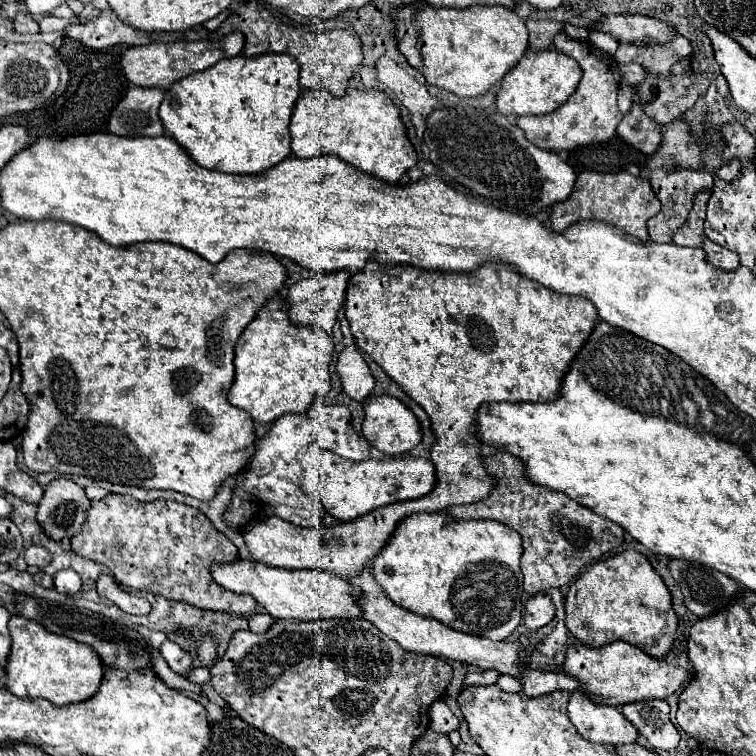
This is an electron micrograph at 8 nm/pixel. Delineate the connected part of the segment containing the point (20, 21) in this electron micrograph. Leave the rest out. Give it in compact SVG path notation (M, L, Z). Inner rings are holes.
M16 13L12 23L14 23L16 33L38 33L40 31L38 23L32 17L28 17L26 13Z

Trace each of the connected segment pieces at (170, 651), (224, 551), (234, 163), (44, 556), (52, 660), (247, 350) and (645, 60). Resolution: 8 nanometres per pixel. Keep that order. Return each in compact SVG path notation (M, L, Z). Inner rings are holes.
M164 641L160 647L160 653L176 675L180 675L184 679L188 677L187 672L193 668L193 659L187 650L176 645L174 641Z
M114 493L102 501L92 501L92 509L88 511L82 531L72 539L72 551L110 567L112 573L116 575L116 581L134 589L154 591L158 595L184 601L206 611L212 609L236 615L252 615L256 611L256 599L252 599L250 595L236 595L226 591L214 581L210 571L212 569L210 565L220 563L220 559L238 559L238 549L222 533L218 533L198 509L188 507L184 503L164 499L152 503L140 503L128 495L114 495Z
M264 53L264 55L258 55L258 57L246 57L246 55L238 55L238 57L226 57L222 61L218 61L216 65L212 65L210 69L204 69L200 73L192 73L184 79L180 79L178 83L174 83L166 95L164 95L164 101L160 105L160 119L162 119L162 125L164 129L190 153L190 157L200 163L202 167L206 169L216 169L216 171L222 171L222 173L262 173L274 165L278 165L280 161L284 161L288 155L290 155L290 133L288 133L288 123L290 123L290 115L294 111L294 105L296 105L296 99L298 99L298 63L296 59L292 59L290 55L276 55L276 53Z
M30 545L30 547L26 549L24 557L26 557L26 563L28 563L30 567L38 567L38 569L46 567L46 565L52 561L52 555L50 555L44 547L38 547L38 545Z
M10 617L12 647L4 665L4 687L20 699L46 699L52 705L70 705L90 699L102 681L104 667L92 647L74 639L48 633L38 623L24 617Z
M276 295L242 331L234 347L234 383L228 401L252 415L254 423L272 423L288 413L306 413L316 399L330 393L330 361L334 343L326 331L296 327L288 319L284 295Z
M678 35L678 39L668 41L664 45L632 45L632 43L620 43L616 51L618 61L634 61L642 67L648 67L656 75L668 75L670 67L682 59L682 55L692 55L692 43Z

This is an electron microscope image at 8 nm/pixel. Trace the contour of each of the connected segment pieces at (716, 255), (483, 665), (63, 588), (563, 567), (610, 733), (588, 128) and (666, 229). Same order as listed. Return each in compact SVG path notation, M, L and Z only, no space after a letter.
M704 237L704 241L702 241L702 249L704 249L708 261L712 261L712 265L717 268L733 271L740 267L740 259L736 253L712 243L708 237Z
M366 567L356 579L350 579L350 583L358 589L362 589L362 599L360 599L360 607L362 607L362 617L372 621L384 635L388 635L390 639L394 639L404 651L410 653L420 653L420 655L434 655L434 657L444 657L444 659L452 659L452 661L462 661L480 669L496 669L498 673L506 673L512 677L518 677L522 673L522 669L518 667L518 651L514 645L510 643L492 643L490 639L480 639L474 635L464 635L444 623L438 623L436 619L428 619L422 615L416 615L396 603L392 603L382 587L376 583L372 571Z
M64 569L54 575L54 589L64 595L76 595L82 589L82 579L76 571Z
M498 451L498 453L484 457L482 461L484 461L486 473L496 481L494 489L490 491L490 495L486 499L482 499L478 503L470 503L470 505L450 507L448 513L456 519L494 519L494 521L500 521L520 533L522 545L524 545L520 569L524 575L524 591L526 593L534 595L534 593L548 591L550 587L566 587L572 579L578 577L582 565L590 565L596 559L600 559L602 555L606 555L608 551L622 545L624 529L620 525L588 511L586 507L580 507L576 501L568 499L568 495L560 495L558 491L542 491L542 487L532 487L530 483L522 483L520 461L512 459L512 455Z
M580 691L570 695L568 717L576 731L590 743L600 745L626 745L636 743L636 727L622 715L620 709L608 705L596 705Z
M560 31L554 37L554 47L560 53L566 53L578 61L582 67L582 81L578 89L572 93L572 97L560 105L554 113L548 113L544 117L520 117L518 127L524 131L524 135L540 149L548 151L574 151L578 147L598 145L606 143L616 135L616 127L622 121L622 113L618 111L616 97L620 87L620 69L616 59L610 53L600 51L598 47L590 45L588 41L576 41L574 37Z
M656 169L650 177L650 183L652 183L652 189L656 193L656 197L660 199L662 203L662 209L656 217L652 217L648 221L648 233L650 233L650 239L654 243L664 243L664 241L672 241L672 235L682 229L688 221L688 215L692 211L692 205L694 205L694 199L698 193L702 191L712 191L714 187L714 177L712 173L708 171L690 171L690 169L678 169L678 171L664 171L664 169Z

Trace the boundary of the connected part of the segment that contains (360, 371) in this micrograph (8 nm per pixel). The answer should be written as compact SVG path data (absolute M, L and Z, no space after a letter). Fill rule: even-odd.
M354 345L346 347L336 363L336 371L342 381L342 389L348 397L356 401L364 401L374 387L374 377L362 359L362 355L356 351Z

